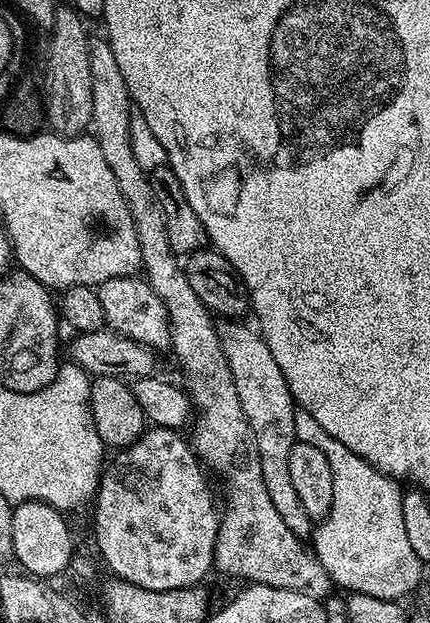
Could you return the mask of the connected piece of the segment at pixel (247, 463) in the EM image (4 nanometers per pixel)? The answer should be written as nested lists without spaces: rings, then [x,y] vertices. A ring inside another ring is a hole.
[[[93,36],[88,46],[90,88],[94,90],[90,129],[98,147],[102,147],[102,155],[114,174],[114,180],[122,190],[126,207],[130,207],[130,215],[138,231],[143,276],[154,295],[158,295],[166,307],[168,329],[172,333],[170,349],[171,352],[176,352],[176,357],[188,376],[186,392],[192,401],[193,410],[198,411],[190,425],[192,450],[200,458],[200,464],[205,470],[213,474],[216,472],[224,480],[222,501],[228,506],[223,506],[220,515],[214,547],[215,568],[234,577],[245,577],[245,582],[254,585],[282,587],[323,599],[334,589],[330,575],[311,548],[306,547],[305,542],[286,527],[285,520],[278,515],[278,510],[266,491],[257,444],[239,405],[234,379],[226,355],[223,354],[217,322],[202,299],[194,295],[194,287],[190,287],[190,279],[184,274],[181,258],[170,247],[162,203],[158,203],[150,187],[148,173],[138,167],[138,159],[134,159],[134,147],[130,139],[134,106],[126,87],[126,79],[122,79],[122,70],[114,59],[114,51],[107,36]]]

